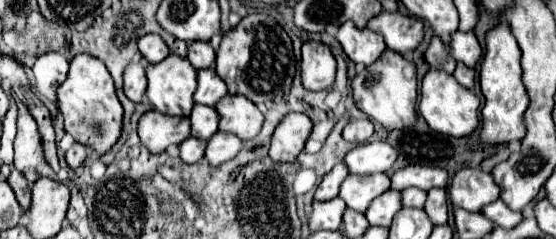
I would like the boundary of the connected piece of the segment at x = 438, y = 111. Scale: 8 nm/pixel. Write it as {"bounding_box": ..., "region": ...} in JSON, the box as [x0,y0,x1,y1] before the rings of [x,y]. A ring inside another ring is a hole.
{"bounding_box":[418,69,480,137],"region":[[[430,69],[424,75],[422,87],[420,87],[418,113],[424,117],[424,121],[428,123],[432,131],[438,131],[450,137],[470,135],[478,127],[478,105],[480,105],[480,99],[472,91],[456,83],[452,75],[444,71],[436,71],[436,69]]]}

